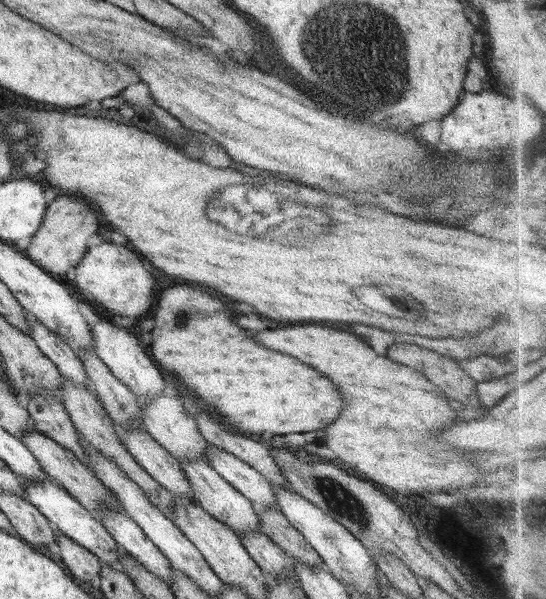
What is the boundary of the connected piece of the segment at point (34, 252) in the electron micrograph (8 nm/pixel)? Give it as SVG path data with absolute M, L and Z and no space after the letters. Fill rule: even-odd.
M58 194L45 210L43 222L23 253L52 277L61 280L71 266L77 266L88 251L87 240L99 230L99 214L81 196Z

